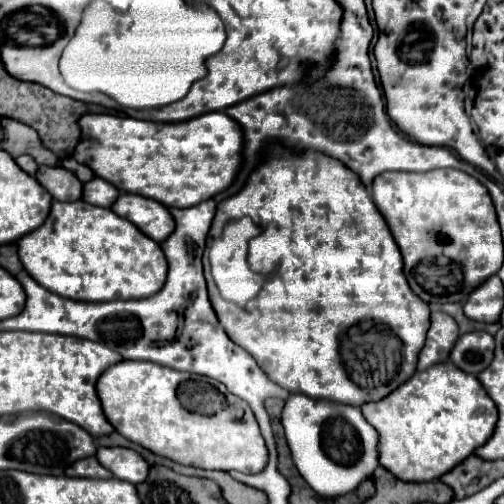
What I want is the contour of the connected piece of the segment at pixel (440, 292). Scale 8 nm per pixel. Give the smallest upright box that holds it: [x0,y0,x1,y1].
[373,168,503,302]

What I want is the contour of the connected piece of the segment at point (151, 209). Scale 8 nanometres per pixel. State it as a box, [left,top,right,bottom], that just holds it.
[111,194,175,242]

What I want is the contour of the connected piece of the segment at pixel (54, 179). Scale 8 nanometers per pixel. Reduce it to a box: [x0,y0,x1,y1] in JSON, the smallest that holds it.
[35,166,83,202]

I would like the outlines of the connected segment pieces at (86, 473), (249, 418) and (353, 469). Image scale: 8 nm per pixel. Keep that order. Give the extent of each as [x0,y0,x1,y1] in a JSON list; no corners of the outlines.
[[65,456,113,478],[95,360,267,474],[281,394,379,498]]

